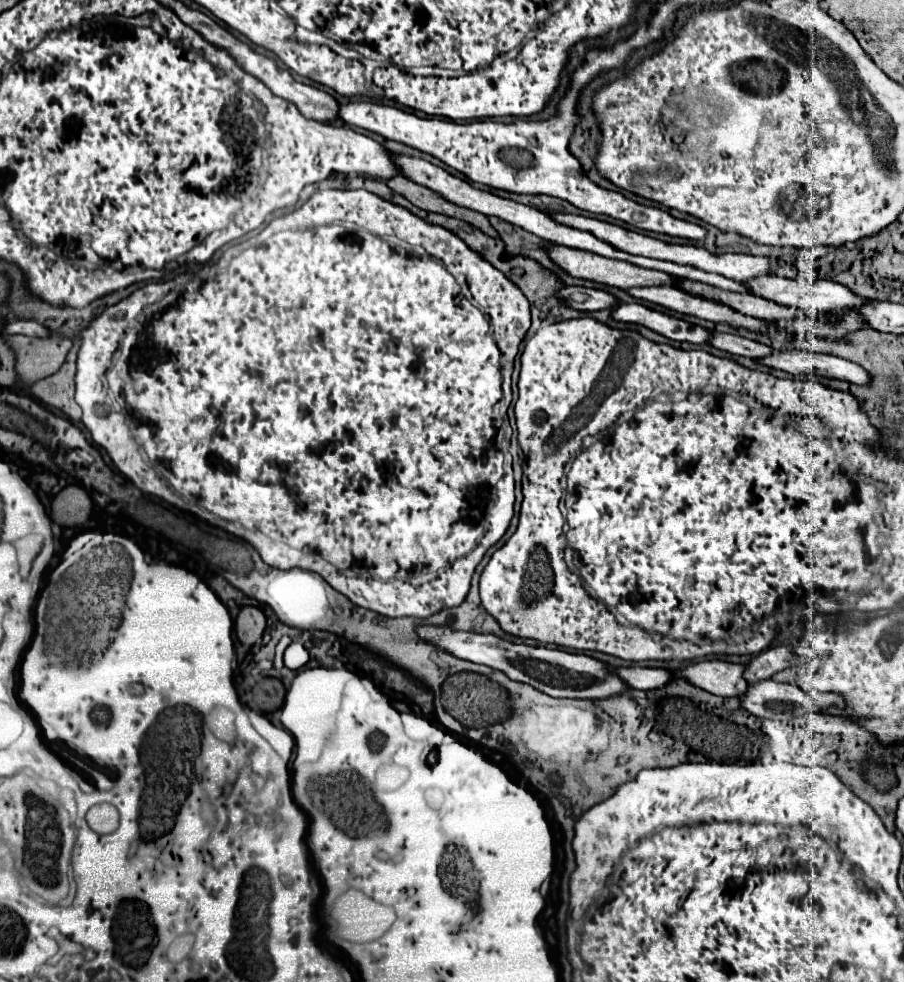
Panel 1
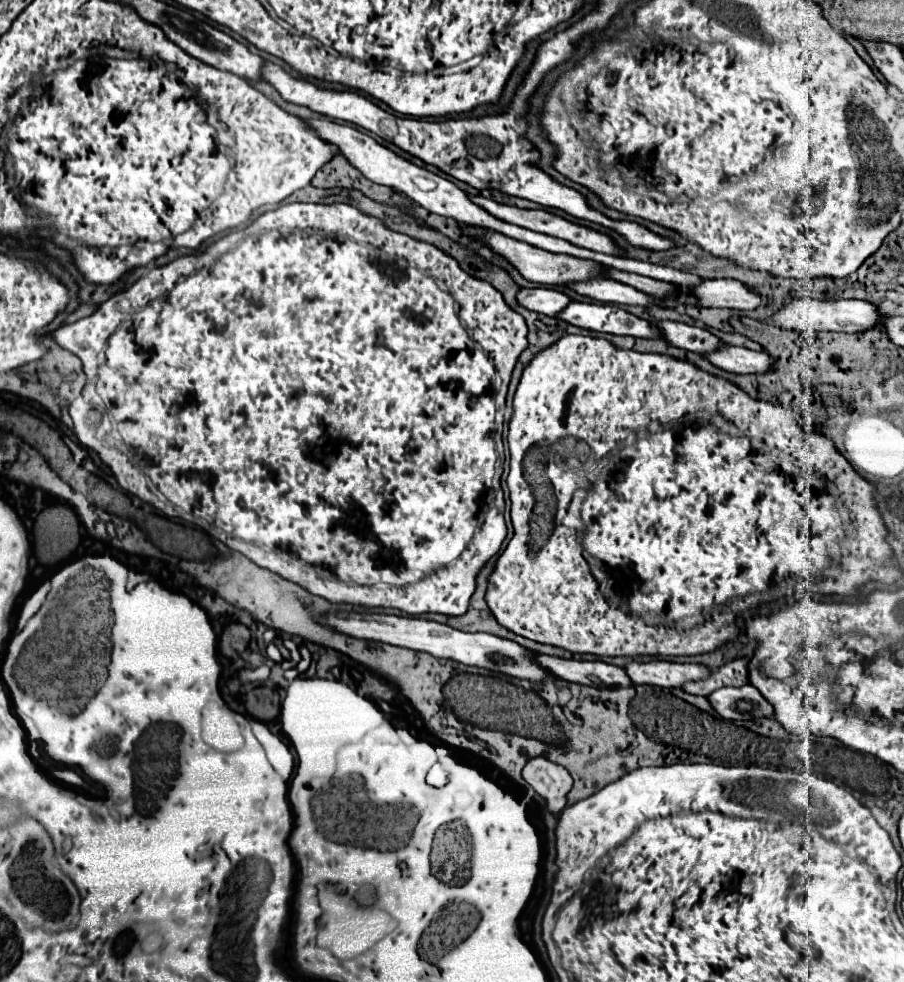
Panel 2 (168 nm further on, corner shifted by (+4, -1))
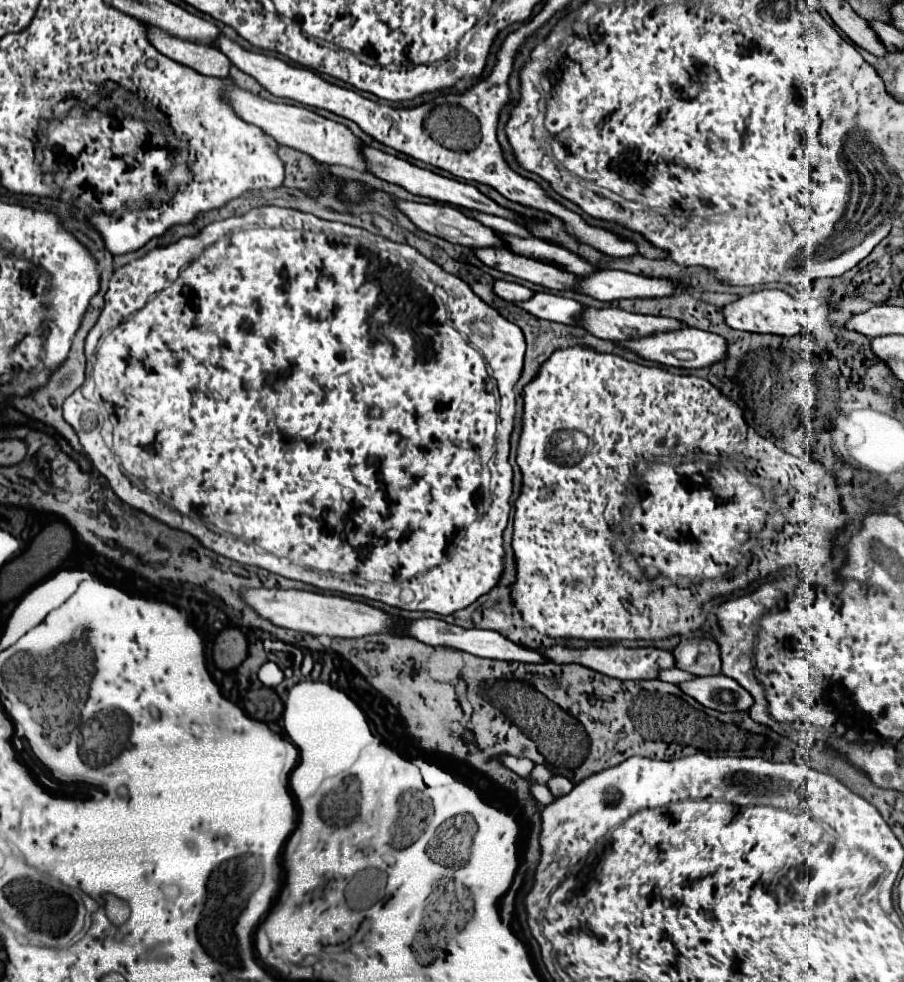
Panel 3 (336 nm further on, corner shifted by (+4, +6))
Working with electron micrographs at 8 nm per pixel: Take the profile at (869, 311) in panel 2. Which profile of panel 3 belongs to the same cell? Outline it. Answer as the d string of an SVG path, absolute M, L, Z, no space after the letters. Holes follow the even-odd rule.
M762 289L756 293L748 293L734 303L724 305L722 309L724 323L738 331L750 331L750 333L770 333L770 335L796 335L796 329L806 327L812 321L824 323L828 315L828 305L810 305L792 299L790 295L782 293L780 289ZM784 295L784 297L782 297ZM784 301L784 303L782 303Z

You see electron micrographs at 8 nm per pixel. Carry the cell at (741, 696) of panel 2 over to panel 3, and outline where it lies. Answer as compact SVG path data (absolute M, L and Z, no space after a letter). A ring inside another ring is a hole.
M724 675L716 677L696 677L684 683L678 683L682 693L690 695L704 707L728 713L728 711L746 711L752 707L754 699L750 693L740 687L734 679Z

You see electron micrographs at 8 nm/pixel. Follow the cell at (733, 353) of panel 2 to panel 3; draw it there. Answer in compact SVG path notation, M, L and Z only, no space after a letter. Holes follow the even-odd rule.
M684 327L682 331L662 331L662 333L656 333L656 335L634 339L634 341L620 341L616 345L636 353L638 357L642 357L646 361L662 363L662 365L668 365L668 367L682 367L682 369L708 367L716 361L722 361L724 355L726 355L726 341L720 335L700 331L700 329L694 329L694 327Z

